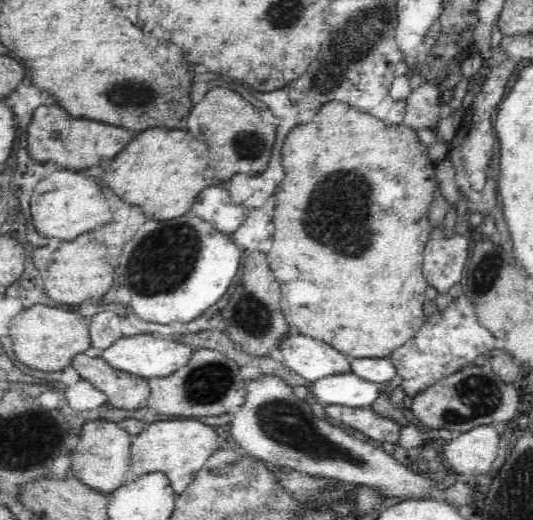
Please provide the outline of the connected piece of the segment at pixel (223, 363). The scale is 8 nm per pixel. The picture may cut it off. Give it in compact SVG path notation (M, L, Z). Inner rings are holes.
M196 350L190 361L172 375L147 380L150 395L145 405L168 418L220 416L237 410L245 402L247 380L238 364L218 351Z

